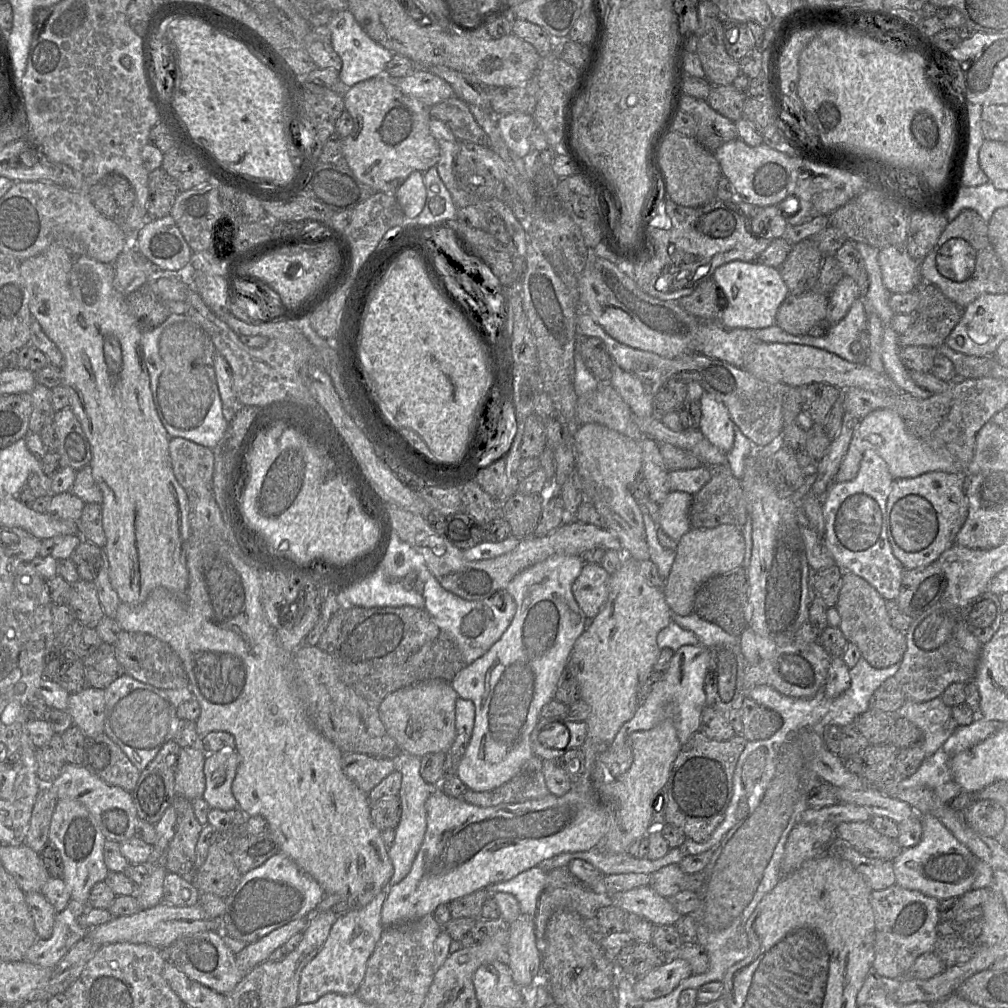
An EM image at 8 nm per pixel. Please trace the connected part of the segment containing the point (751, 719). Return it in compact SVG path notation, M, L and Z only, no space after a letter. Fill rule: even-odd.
M746 696L741 705L742 735L746 741L768 739L783 725L781 716Z

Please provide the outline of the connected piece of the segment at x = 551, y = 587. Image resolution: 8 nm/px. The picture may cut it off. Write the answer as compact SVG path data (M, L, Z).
M554 555L518 573L506 587L506 591L513 597L516 603L516 613L510 625L503 633L501 638L497 642L495 642L483 656L476 659L471 664L466 665L451 681L452 687L457 692L458 696L463 699L471 700L475 705L476 711L474 728L471 735L470 743L456 769L457 776L463 781L468 789L476 792L486 792L504 785L505 783L513 779L516 775L518 775L524 763L527 762L534 755L531 744L531 733L541 717L540 712L542 707L546 703L554 699L554 693L556 691L558 680L563 669L569 661L574 644L577 638L586 629L587 617L580 609L572 593L572 584L579 576L583 565L584 561L580 556Z

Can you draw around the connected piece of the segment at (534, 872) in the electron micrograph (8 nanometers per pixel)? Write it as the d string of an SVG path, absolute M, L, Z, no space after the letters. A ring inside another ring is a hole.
M541 866L521 872L508 881L498 882L487 887L489 896L504 892L512 894L518 901L521 913L534 916L539 897L545 888L547 871Z

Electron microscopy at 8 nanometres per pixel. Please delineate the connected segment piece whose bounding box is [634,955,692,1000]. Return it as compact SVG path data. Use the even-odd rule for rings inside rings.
M675 955L640 979L634 979L634 992L644 1000L654 1000L671 993L681 981L692 974L688 961Z

